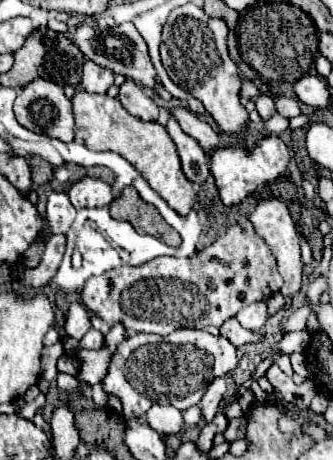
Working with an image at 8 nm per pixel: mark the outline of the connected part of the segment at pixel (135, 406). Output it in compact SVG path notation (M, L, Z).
M180 328L168 336L134 334L112 356L110 372L104 378L104 392L116 394L124 406L124 418L142 416L154 404L154 398L164 398L178 410L186 410L200 402L208 384L216 376L226 376L236 368L236 348L224 336L212 336L206 330Z

